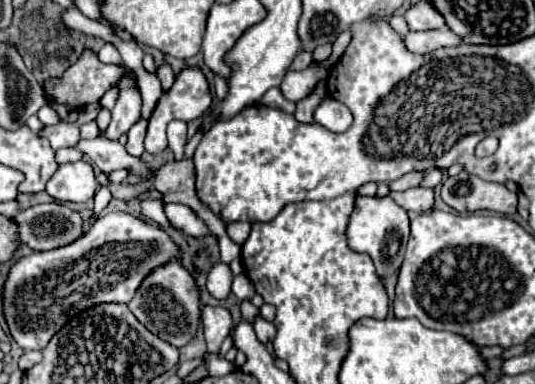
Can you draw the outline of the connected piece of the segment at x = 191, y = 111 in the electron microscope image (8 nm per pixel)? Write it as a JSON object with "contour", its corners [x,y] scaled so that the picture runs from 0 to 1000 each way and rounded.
{"contour":[[[355,174],[355,180],[344,180],[344,185],[329,201],[321,232],[299,253],[299,263],[295,263],[295,273],[292,273],[280,315],[277,315],[277,341],[273,341],[273,362],[269,362],[269,388],[273,388],[277,398],[288,398],[288,404],[292,404],[292,398],[303,398],[303,393],[314,383],[314,372],[310,372],[310,326],[314,326],[321,310],[359,315],[359,310],[378,305],[393,279],[396,279],[396,253],[393,253],[393,242],[389,242],[389,211],[385,211],[381,190],[378,190],[374,180],[359,180],[359,174]]]}

